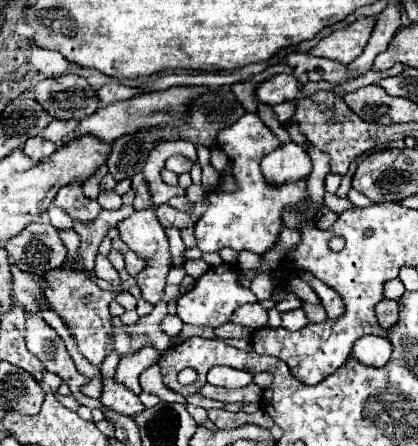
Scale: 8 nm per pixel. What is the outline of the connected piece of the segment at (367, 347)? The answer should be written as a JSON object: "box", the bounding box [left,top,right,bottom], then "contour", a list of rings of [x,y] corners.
{"box":[352,335,392,367],"contour":[[[378,335],[360,337],[352,347],[352,357],[370,367],[382,367],[392,355],[392,345],[388,339]]]}

